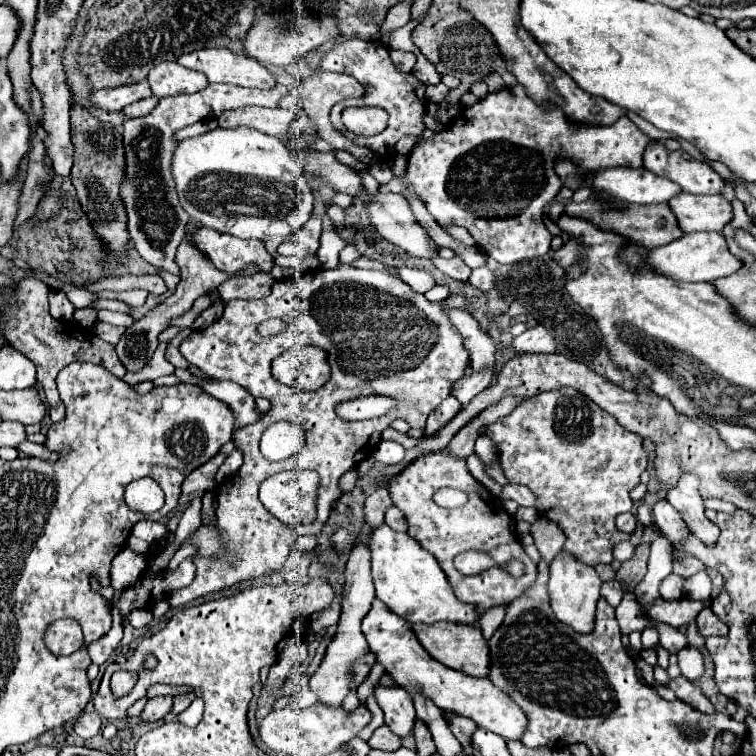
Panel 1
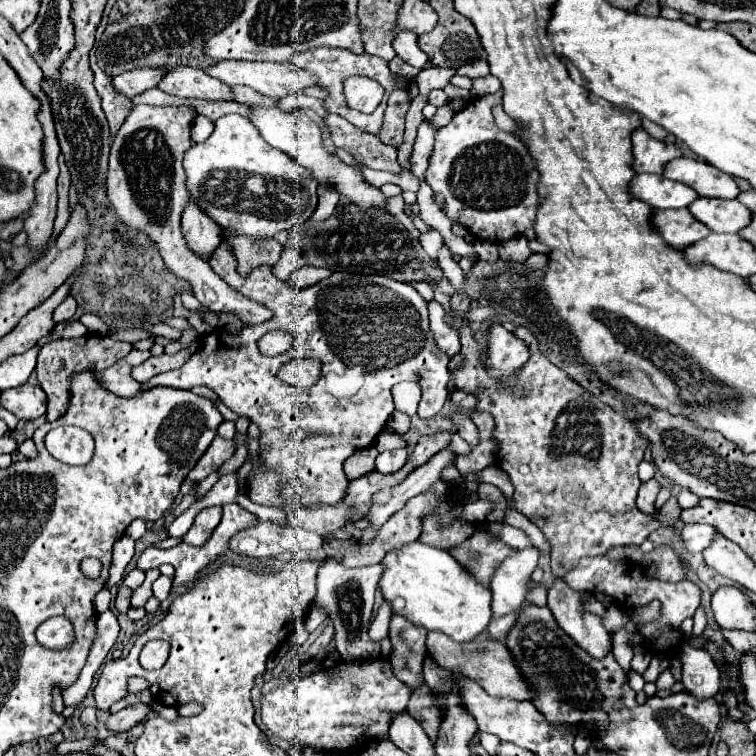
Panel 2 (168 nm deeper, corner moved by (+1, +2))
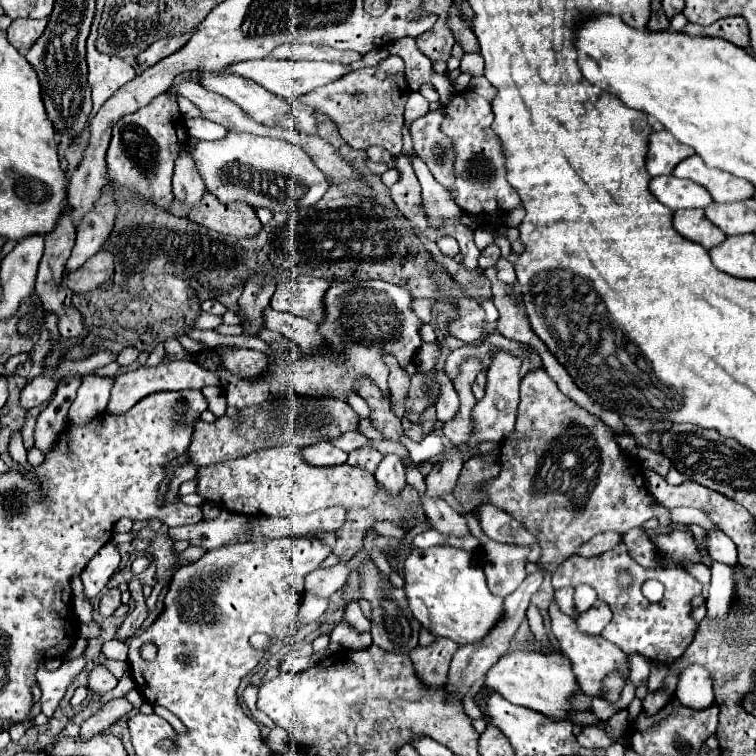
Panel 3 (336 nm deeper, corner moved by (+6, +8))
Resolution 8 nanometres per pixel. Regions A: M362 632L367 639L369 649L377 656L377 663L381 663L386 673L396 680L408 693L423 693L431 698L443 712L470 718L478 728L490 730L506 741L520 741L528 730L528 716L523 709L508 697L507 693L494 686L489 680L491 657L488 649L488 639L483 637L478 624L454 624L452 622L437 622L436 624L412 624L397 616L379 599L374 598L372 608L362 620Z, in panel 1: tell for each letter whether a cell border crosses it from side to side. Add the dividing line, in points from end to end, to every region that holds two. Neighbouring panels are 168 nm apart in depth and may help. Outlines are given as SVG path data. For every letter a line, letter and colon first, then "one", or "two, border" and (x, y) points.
A: two, border (412, 625), (422, 647), (438, 661), (475, 677), (487, 677)

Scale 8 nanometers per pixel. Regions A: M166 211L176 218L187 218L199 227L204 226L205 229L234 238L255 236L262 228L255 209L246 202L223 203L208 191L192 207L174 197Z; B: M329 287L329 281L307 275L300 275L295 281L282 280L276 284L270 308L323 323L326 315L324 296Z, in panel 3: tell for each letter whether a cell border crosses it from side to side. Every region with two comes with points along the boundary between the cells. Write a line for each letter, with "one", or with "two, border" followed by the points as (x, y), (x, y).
A: one
B: one

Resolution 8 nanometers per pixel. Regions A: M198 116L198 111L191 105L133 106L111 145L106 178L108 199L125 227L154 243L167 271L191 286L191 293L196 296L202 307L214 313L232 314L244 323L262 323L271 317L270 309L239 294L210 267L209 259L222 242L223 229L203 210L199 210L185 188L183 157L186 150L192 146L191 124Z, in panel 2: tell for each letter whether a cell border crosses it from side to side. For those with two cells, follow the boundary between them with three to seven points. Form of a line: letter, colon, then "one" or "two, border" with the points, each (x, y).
A: two, border (190, 199), (181, 213), (180, 231), (182, 239), (193, 253), (199, 258), (208, 261)

